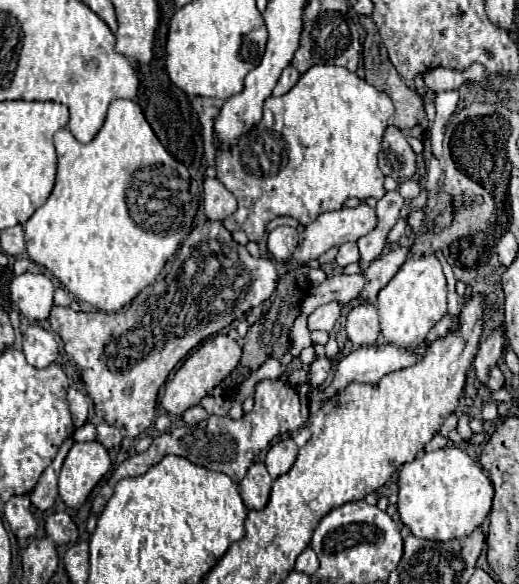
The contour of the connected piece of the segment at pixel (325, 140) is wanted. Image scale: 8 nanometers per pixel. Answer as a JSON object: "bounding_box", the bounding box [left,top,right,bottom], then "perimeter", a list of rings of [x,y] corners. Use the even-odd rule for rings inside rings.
{"bounding_box":[216,64,394,242],"perimeter":[[[318,64],[306,70],[296,86],[284,96],[270,96],[264,102],[264,120],[242,136],[240,144],[232,150],[216,150],[218,180],[238,198],[238,210],[222,224],[234,232],[244,230],[254,242],[264,238],[266,224],[278,216],[292,216],[302,226],[312,224],[318,214],[338,210],[348,198],[382,198],[384,174],[378,168],[378,150],[388,118],[394,114],[394,104],[386,92],[380,92],[354,72]]]}

